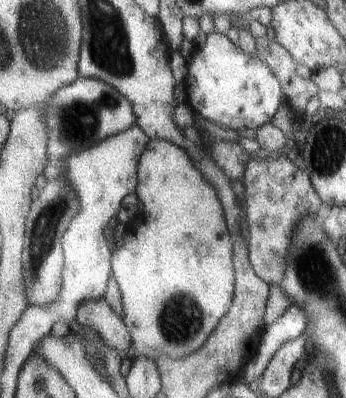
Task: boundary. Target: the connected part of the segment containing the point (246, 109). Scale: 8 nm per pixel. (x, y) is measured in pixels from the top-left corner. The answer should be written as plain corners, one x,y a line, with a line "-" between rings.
218,33
207,35
206,42
192,51
185,89
193,113
202,120
233,130
252,128
272,122
285,103
280,79
264,61
246,54
230,37

